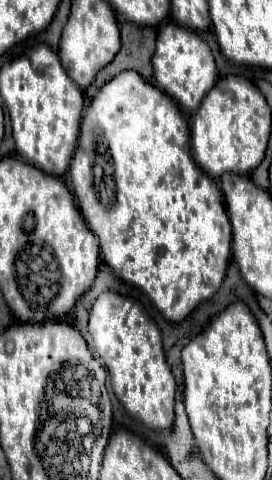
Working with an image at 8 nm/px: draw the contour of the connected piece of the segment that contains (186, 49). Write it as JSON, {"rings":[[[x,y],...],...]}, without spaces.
{"rings":[[[168,23],[158,35],[152,67],[154,67],[154,79],[158,83],[156,87],[168,97],[172,97],[184,113],[194,113],[200,107],[200,101],[204,99],[208,89],[212,89],[212,85],[218,79],[210,47],[194,33],[184,31],[172,23]]]}

